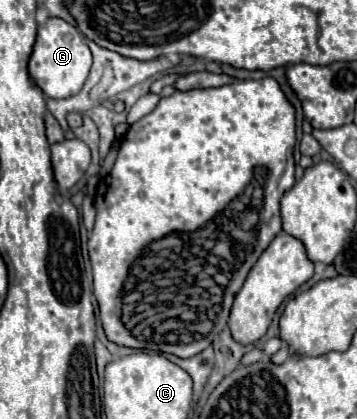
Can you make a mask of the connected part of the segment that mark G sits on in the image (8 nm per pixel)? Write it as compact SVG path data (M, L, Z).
M49 17L43 27L37 31L37 41L29 59L29 73L35 85L47 95L55 99L65 99L67 95L75 95L81 91L89 69L91 69L91 49L87 47L83 35L75 25L67 23L59 17Z

